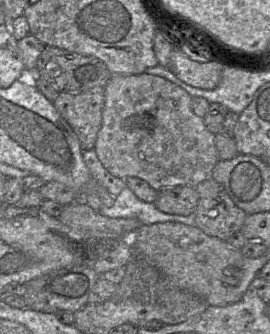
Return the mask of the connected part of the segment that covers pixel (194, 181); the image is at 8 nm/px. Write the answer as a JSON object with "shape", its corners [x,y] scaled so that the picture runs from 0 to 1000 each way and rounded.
{"shape":[[[522,219],[415,225],[381,275],[378,365],[344,446],[407,521],[452,539],[519,533],[578,572],[659,554],[726,560],[781,533],[815,479],[796,401],[767,386],[752,353],[715,335],[711,287],[689,269],[604,231]]]}

